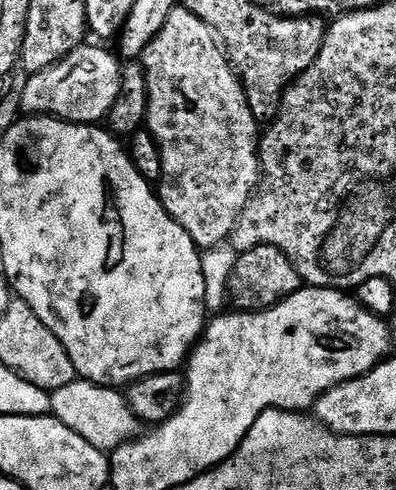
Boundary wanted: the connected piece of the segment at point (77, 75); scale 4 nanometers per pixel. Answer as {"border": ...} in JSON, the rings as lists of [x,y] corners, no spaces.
{"border":[[[79,45],[57,64],[52,64],[44,71],[33,73],[25,79],[24,88],[20,94],[19,109],[26,116],[51,116],[73,124],[97,125],[101,123],[117,101],[121,93],[121,82],[124,74],[114,55],[102,49],[105,47]]]}

